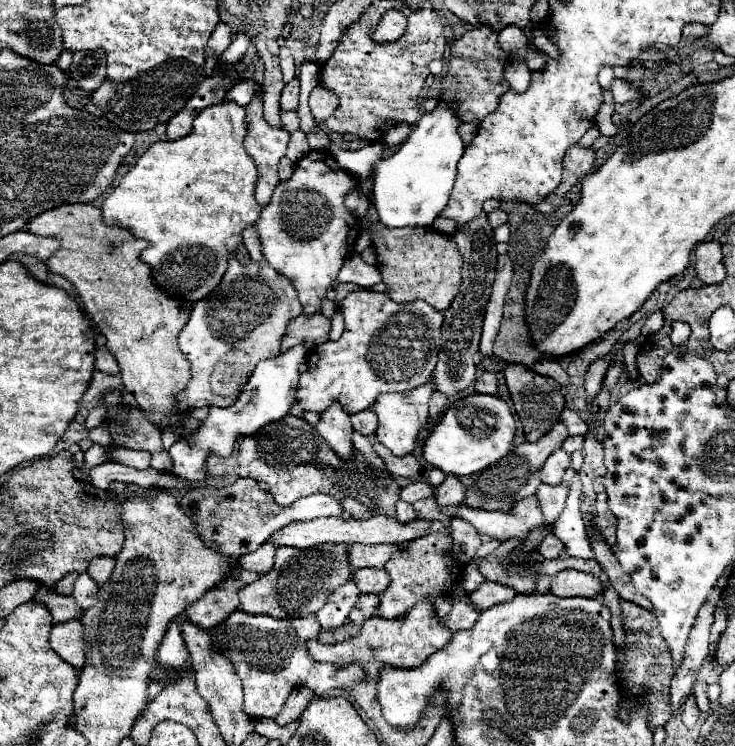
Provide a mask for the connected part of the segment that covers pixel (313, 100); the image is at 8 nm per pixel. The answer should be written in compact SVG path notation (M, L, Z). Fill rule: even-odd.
M317 85L309 95L309 107L313 117L323 123L327 117L333 115L333 111L339 107L339 99L329 89L323 89L323 85Z

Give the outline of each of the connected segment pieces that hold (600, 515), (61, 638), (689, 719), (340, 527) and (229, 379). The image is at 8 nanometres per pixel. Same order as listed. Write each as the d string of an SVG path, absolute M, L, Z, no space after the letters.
M597 493L597 527L599 533L605 537L605 541L609 543L611 549L615 549L615 515L607 509L607 495L605 493Z
M67 621L53 625L51 631L51 647L53 651L73 665L77 671L85 665L85 639L83 639L83 625L81 621Z
M689 695L689 697L685 699L683 707L681 707L681 719L683 719L683 723L685 723L687 727L693 727L693 725L697 723L697 719L699 719L699 713L701 713L701 711L697 709L695 697Z
M375 515L365 521L357 519L343 519L343 517L321 517L321 519L311 519L311 521L293 521L279 529L279 533L273 533L255 553L249 553L247 557L237 559L239 571L255 571L255 573L267 573L273 567L273 555L279 547L297 547L297 549L311 549L323 543L363 543L363 545L377 545L377 543L391 543L391 545L401 545L407 541L413 541L417 537L423 537L429 533L431 519L413 519L409 523L399 523L395 517L383 517Z
M231 253L221 283L211 295L195 301L189 323L179 335L179 349L189 359L193 377L177 397L177 407L231 407L257 363L281 353L285 329L301 313L295 287L285 275L277 273L265 259L241 263Z

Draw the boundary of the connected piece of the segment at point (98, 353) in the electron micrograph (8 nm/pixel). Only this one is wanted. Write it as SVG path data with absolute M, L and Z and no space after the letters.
M97 335L97 349L95 349L95 367L99 371L105 371L109 375L117 375L119 373L119 363L115 361L113 355L109 355L107 347L105 347L105 337Z

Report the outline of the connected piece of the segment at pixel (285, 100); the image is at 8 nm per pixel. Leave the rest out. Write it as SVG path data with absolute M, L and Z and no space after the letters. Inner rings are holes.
M293 77L281 93L281 111L297 111L299 107L299 77Z

